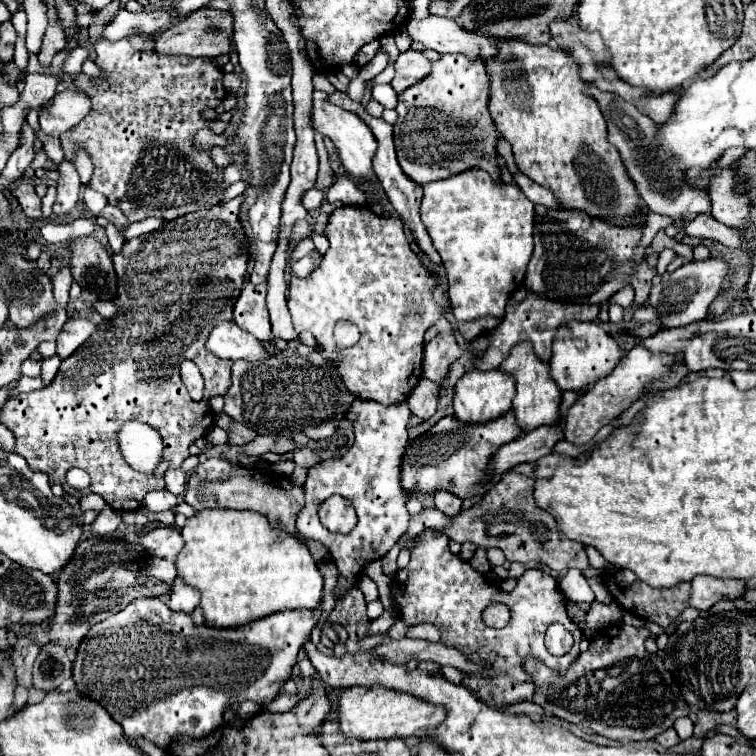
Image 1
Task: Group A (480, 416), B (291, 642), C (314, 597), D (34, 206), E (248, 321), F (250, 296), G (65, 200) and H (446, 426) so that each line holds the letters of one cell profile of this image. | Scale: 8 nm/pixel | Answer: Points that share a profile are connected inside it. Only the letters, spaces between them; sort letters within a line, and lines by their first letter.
A
B
C
D
E F
G
H

